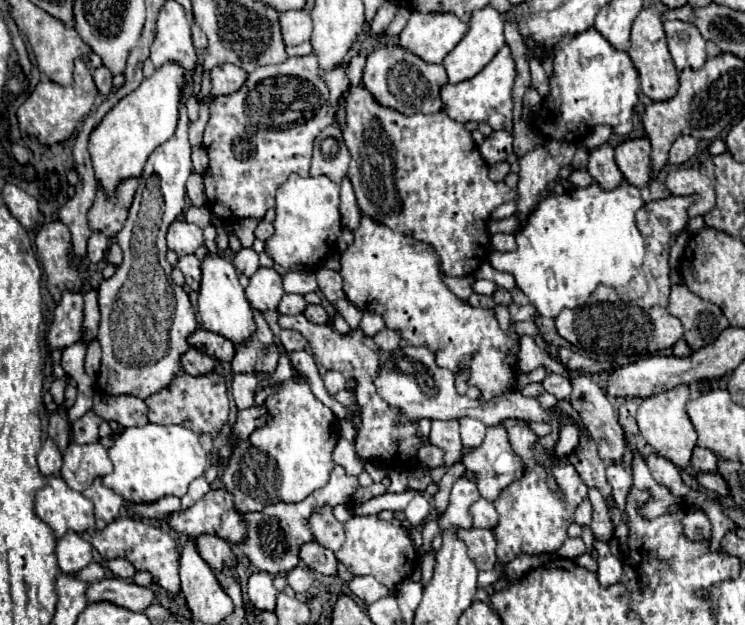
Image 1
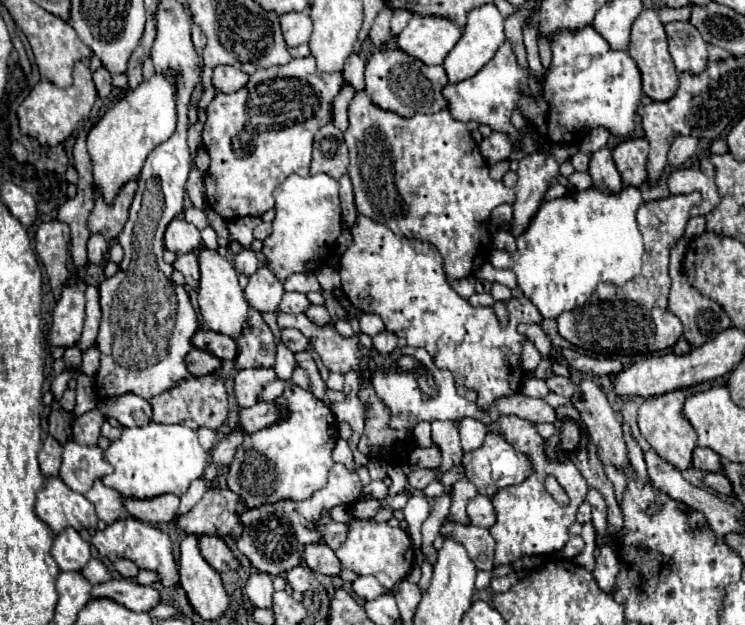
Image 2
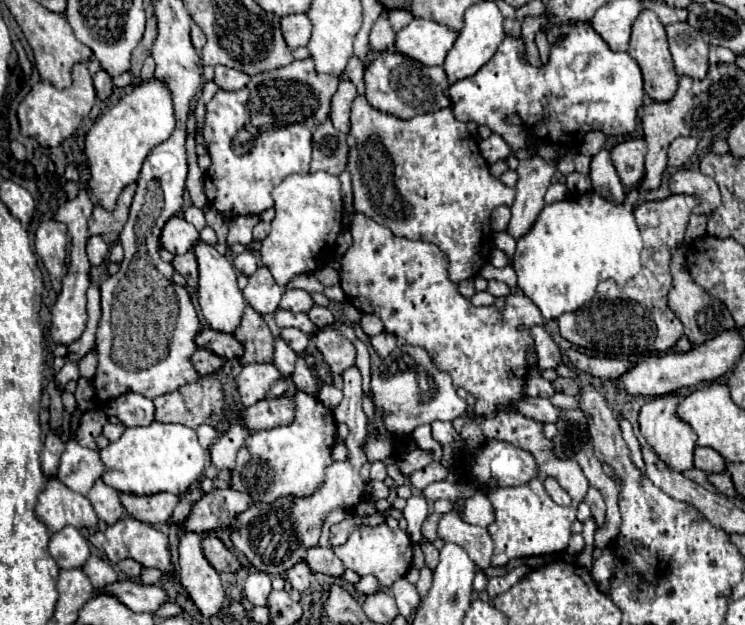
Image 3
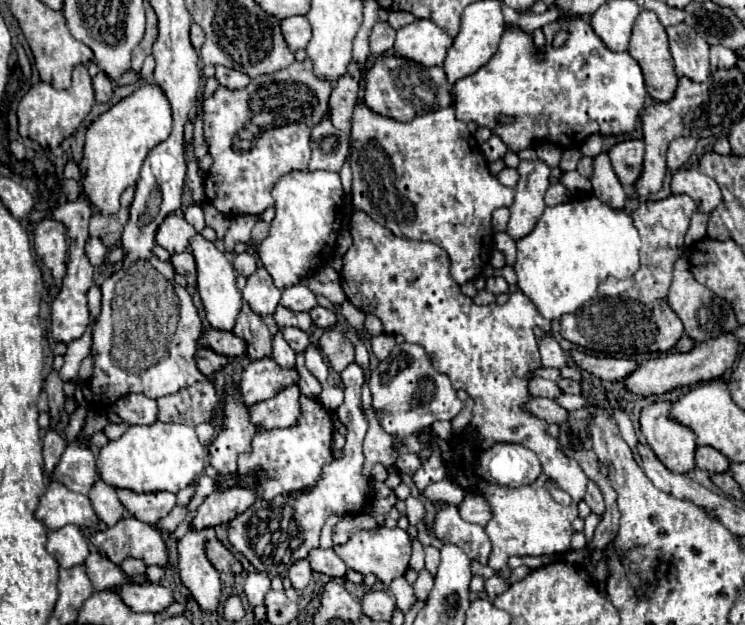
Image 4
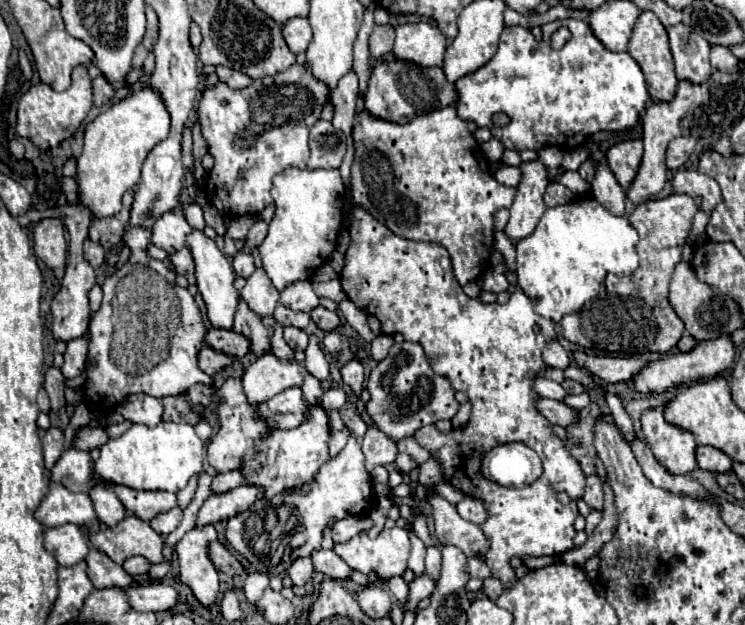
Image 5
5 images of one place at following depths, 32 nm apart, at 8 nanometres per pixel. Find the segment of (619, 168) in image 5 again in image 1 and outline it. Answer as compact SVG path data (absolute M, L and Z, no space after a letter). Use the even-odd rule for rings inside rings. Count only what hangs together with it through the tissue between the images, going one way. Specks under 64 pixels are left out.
M634 138L622 142L616 150L616 164L628 180L628 184L636 184L636 188L644 188L650 182L650 142L648 138Z

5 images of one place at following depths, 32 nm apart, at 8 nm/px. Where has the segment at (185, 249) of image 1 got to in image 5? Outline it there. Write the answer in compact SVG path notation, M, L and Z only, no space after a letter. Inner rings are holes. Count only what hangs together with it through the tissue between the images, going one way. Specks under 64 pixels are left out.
M172 210L172 212L164 212L164 216L156 220L156 224L150 230L150 236L154 246L172 254L186 246L188 232L192 232L192 226L186 222L184 214L180 210Z

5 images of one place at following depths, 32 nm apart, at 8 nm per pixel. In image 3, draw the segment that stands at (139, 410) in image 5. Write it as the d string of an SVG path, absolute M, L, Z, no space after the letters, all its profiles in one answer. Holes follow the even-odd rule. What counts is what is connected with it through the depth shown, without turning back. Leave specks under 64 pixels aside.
M132 392L110 400L110 406L106 406L104 412L120 418L126 426L148 426L154 422L154 402Z

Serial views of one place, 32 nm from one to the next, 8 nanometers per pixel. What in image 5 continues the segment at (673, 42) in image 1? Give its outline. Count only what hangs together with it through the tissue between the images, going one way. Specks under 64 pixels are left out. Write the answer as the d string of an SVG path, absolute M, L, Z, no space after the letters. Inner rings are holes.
M684 24L670 26L668 36L678 80L688 80L692 84L706 82L712 74L710 44Z

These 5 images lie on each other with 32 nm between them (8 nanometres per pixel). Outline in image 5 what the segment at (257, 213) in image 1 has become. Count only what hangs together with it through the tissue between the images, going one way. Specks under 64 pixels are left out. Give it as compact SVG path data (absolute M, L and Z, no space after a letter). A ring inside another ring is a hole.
M292 64L288 70L254 80L242 90L232 90L224 82L204 88L198 104L198 122L214 158L206 194L224 216L260 214L272 204L272 176L288 166L306 168L310 158L308 134L320 118L328 94L330 88L314 78L308 64Z

